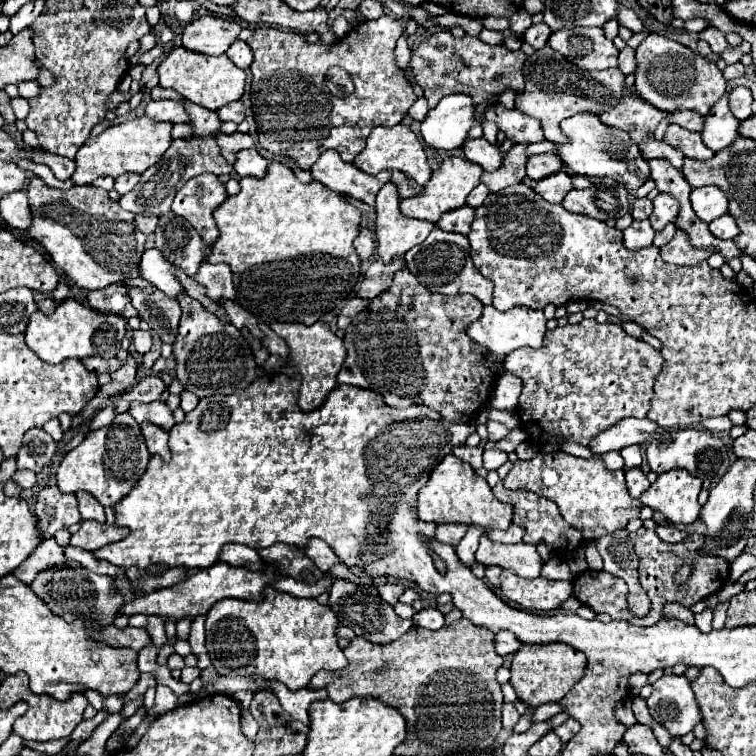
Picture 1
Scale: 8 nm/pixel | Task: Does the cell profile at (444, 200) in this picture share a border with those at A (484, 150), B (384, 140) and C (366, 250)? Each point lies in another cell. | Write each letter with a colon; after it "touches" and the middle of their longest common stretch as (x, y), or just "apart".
A: touches (475, 163)
B: touches (429, 179)
C: apart

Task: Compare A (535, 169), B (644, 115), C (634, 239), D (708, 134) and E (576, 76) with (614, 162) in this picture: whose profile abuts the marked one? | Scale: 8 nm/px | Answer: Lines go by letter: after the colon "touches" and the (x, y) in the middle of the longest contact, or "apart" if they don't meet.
A: touches (560, 159)
B: touches (619, 129)
C: apart
D: apart
E: touches (566, 119)

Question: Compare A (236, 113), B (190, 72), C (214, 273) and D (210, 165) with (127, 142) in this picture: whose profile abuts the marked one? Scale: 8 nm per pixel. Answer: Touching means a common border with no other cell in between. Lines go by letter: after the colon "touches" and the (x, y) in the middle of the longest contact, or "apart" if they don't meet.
A: apart
B: apart
C: apart
D: touches (160, 159)

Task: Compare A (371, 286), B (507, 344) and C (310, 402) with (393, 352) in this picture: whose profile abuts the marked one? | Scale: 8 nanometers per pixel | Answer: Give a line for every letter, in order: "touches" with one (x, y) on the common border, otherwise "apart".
A: touches (390, 285)
B: touches (477, 341)
C: touches (344, 360)

